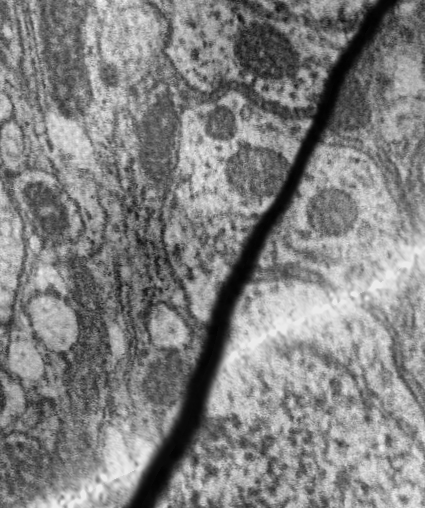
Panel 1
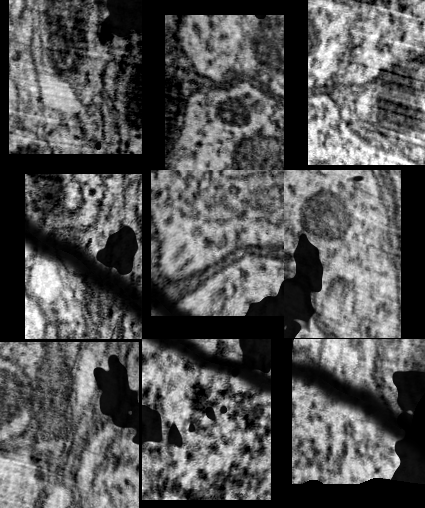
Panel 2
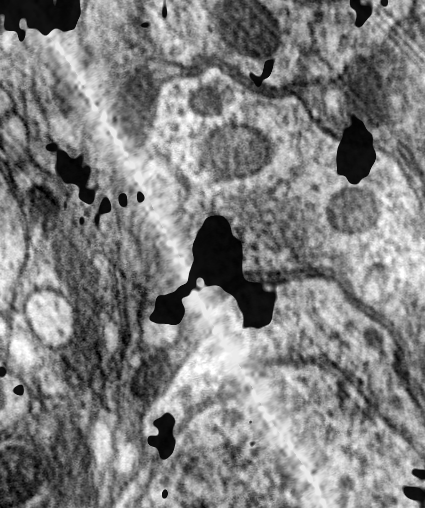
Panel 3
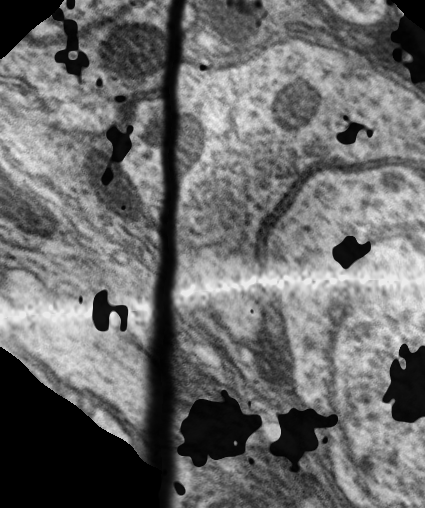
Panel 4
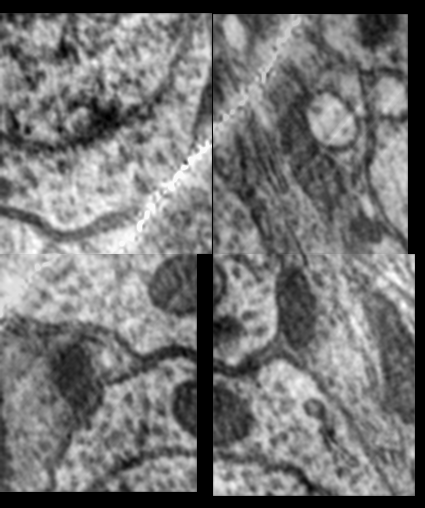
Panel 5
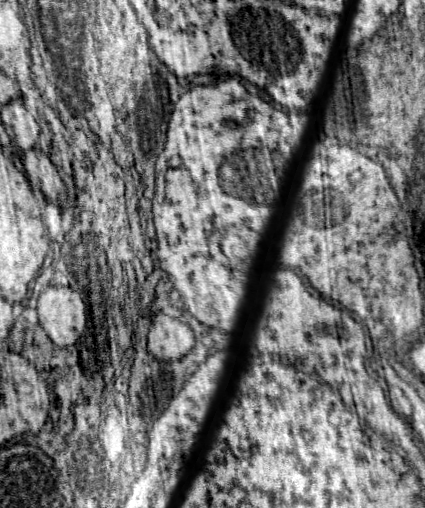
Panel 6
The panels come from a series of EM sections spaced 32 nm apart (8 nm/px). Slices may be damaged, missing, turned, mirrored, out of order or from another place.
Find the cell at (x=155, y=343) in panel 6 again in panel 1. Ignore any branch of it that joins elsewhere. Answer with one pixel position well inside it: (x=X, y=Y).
(x=169, y=331)

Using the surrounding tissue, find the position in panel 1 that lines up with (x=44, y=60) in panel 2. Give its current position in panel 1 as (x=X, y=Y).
(x=48, y=100)

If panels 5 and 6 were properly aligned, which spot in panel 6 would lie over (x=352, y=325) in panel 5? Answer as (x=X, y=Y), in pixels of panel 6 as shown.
(x=105, y=87)

